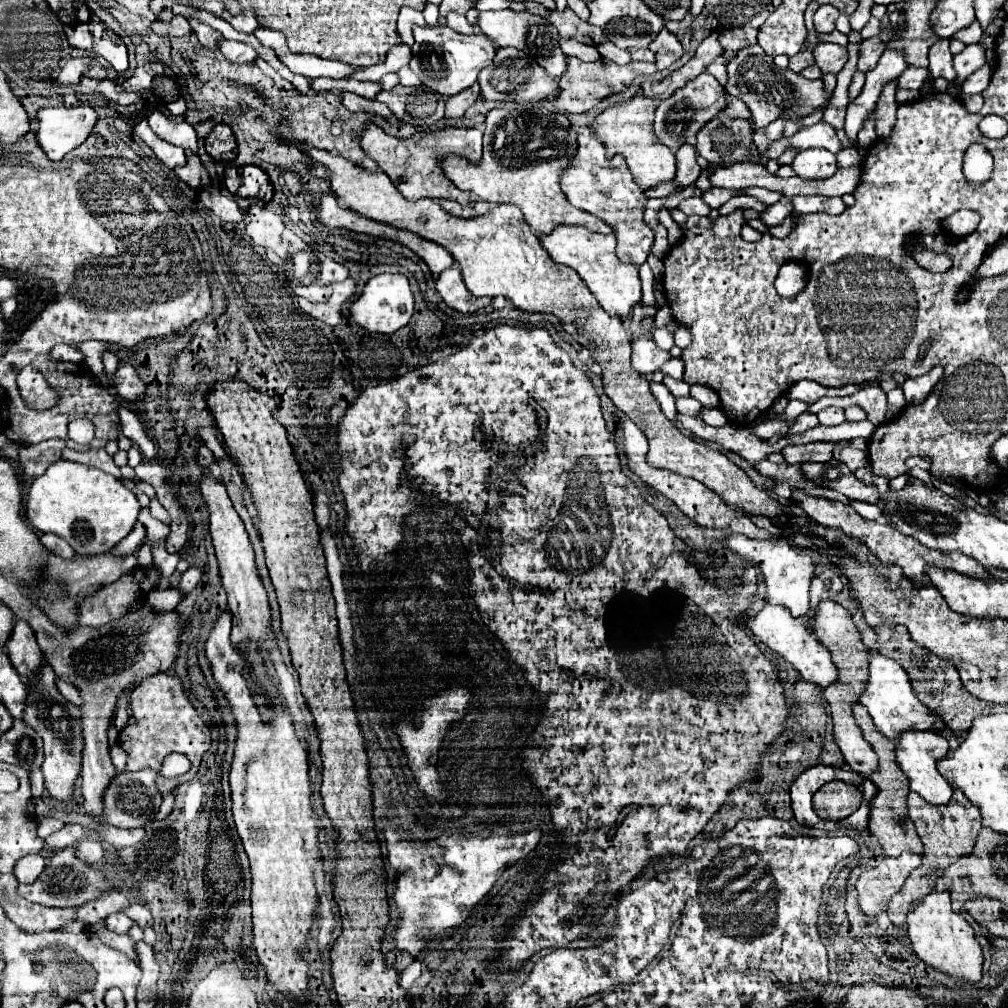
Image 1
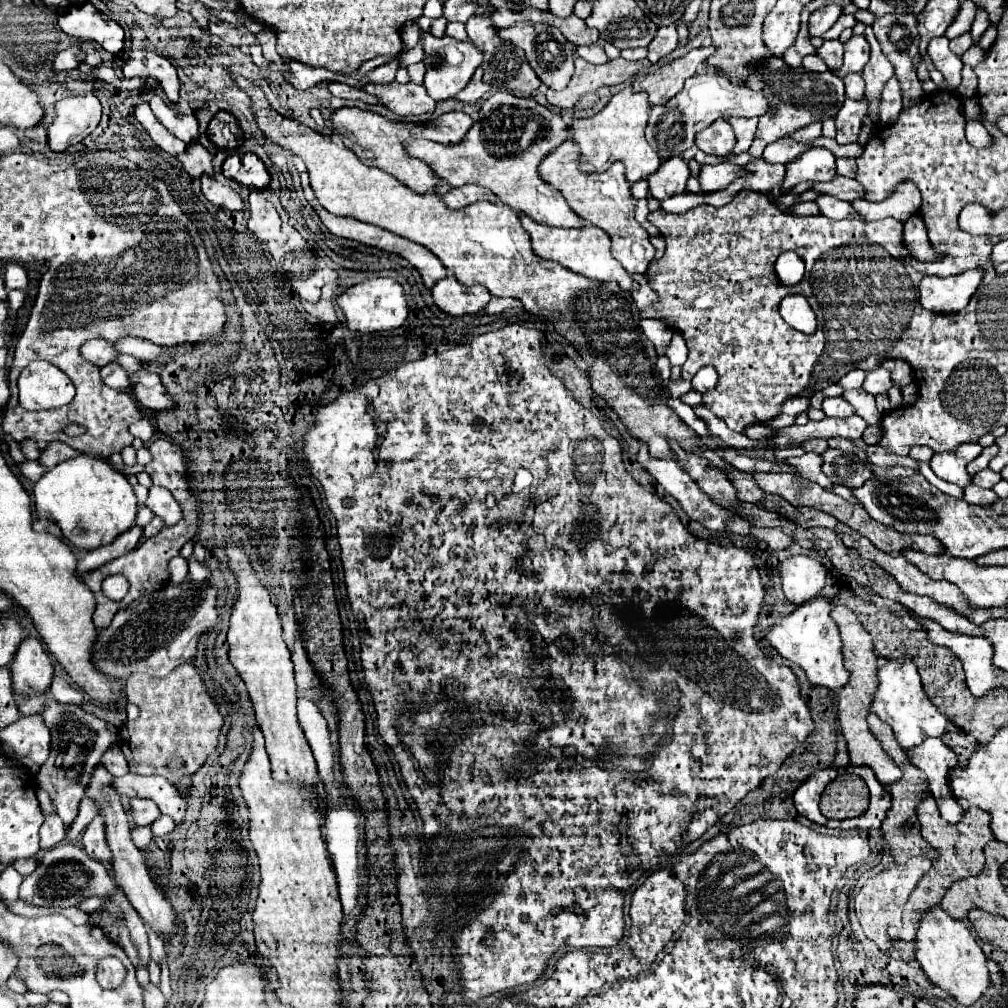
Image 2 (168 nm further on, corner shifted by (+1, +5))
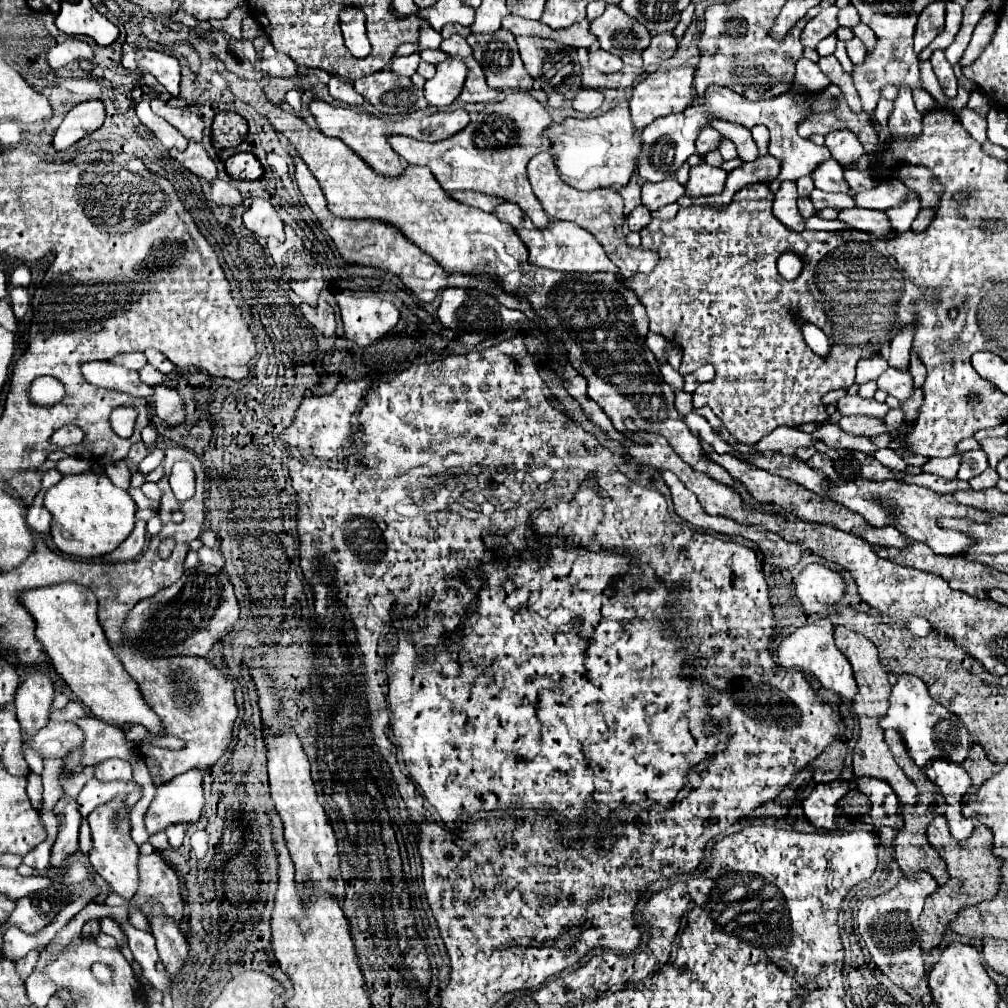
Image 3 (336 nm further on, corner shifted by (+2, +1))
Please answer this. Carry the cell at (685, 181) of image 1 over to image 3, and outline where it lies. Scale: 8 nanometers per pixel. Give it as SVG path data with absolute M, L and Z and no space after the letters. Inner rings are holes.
M673 178L655 182L655 184L645 182L643 184L643 206L647 206L649 210L659 210L667 204L677 202L677 198L683 194L685 194L685 188Z

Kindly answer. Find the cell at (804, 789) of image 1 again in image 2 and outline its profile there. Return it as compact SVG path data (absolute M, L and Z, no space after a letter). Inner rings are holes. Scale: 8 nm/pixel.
M824 768L824 770L816 770L808 780L804 780L798 786L798 790L794 794L794 804L796 804L796 810L800 816L808 818L810 822L830 828L830 820L824 818L822 812L818 810L818 800L820 800L820 794L824 792L826 784L832 782L834 778L836 778L836 768Z

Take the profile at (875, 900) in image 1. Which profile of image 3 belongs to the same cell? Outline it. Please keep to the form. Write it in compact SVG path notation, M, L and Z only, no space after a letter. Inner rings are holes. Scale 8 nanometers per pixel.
M917 872L915 876L903 876L895 888L877 898L865 898L859 902L857 910L857 928L859 934L875 962L875 966L899 988L903 988L915 1000L931 1000L931 990L927 986L923 952L919 946L919 914L923 910L925 898L935 892L939 884L927 872Z

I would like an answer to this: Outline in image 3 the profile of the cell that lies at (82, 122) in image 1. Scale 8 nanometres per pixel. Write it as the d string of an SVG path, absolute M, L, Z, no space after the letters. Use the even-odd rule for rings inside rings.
M89 100L77 104L67 112L63 124L55 132L55 140L53 140L55 150L65 150L71 144L79 142L87 134L101 128L103 120L105 120L105 108L101 100Z

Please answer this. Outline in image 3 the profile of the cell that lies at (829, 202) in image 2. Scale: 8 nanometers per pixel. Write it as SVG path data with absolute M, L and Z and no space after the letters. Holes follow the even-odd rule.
M851 208L851 210L843 210L839 214L839 220L843 220L845 224L849 224L855 230L869 232L875 238L891 238L891 234L895 234L895 230L891 228L891 222L889 222L887 214L879 212L879 210Z

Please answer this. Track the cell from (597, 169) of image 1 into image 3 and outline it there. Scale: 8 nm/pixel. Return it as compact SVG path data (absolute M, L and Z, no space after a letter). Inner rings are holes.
M549 152L535 154L527 164L527 174L529 174L529 182L533 186L535 196L541 202L543 210L555 220L569 220L569 222L575 222L577 226L585 228L587 232L591 232L599 240L599 244L603 246L609 260L621 270L623 278L631 278L637 272L647 274L655 268L655 264L657 264L655 252L649 252L649 250L643 250L643 248L629 248L625 244L625 234L623 234L623 228L621 228L623 226L623 198L617 194L615 188L579 192L579 190L567 186L559 178L559 172L557 172Z

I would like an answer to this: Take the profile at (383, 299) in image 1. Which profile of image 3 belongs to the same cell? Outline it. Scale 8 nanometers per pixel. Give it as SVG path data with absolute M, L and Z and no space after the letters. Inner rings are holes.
M337 294L337 304L341 308L341 320L345 326L345 338L359 346L369 346L387 334L399 320L399 310L387 302L373 296L349 296Z

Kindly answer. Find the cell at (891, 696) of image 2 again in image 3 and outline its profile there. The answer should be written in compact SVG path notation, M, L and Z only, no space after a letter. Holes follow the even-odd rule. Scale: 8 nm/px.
M897 676L897 684L891 692L891 706L887 716L881 720L881 726L895 728L903 736L907 750L919 768L927 766L927 762L931 760L949 760L961 764L969 758L971 740L967 728L963 726L963 722L959 722L955 714L951 714L945 706L937 704L929 696L925 682L917 676Z

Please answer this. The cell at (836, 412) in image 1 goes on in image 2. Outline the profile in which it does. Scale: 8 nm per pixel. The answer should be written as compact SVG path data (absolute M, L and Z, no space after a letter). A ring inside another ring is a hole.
M826 398L822 402L822 412L832 418L846 418L846 416L854 414L854 408L842 398Z

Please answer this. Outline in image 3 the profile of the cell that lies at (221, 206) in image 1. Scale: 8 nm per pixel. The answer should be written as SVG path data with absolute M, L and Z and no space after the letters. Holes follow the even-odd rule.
M215 178L211 184L209 184L209 200L217 202L217 204L227 204L227 206L235 206L235 204L241 204L241 194L235 186Z

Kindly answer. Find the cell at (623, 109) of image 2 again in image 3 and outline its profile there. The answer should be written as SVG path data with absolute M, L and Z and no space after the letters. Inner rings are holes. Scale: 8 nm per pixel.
M623 100L613 110L595 118L565 118L561 124L551 124L543 136L551 142L553 162L569 186L575 190L621 188L629 182L637 168L637 154L641 152L639 132L629 114L629 104Z

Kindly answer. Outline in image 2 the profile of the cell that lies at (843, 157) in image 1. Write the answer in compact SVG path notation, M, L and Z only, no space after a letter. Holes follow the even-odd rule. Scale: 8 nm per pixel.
M838 158L836 168L838 168L838 174L842 174L842 176L848 176L848 178L856 176L856 160L854 158Z

